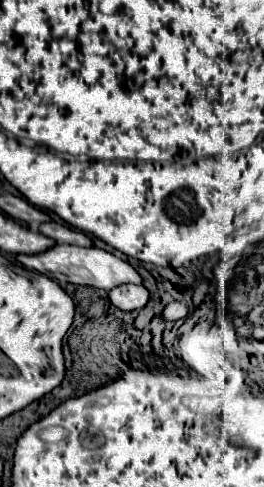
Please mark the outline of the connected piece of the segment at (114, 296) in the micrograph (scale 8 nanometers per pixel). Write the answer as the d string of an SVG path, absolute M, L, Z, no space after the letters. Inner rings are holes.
M120 285L108 291L108 299L122 311L136 311L148 303L148 291L142 285Z

